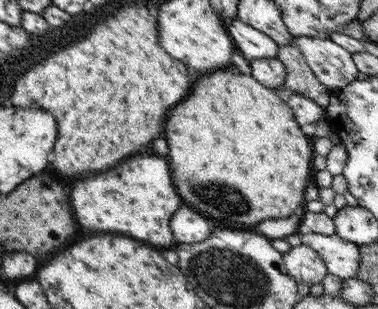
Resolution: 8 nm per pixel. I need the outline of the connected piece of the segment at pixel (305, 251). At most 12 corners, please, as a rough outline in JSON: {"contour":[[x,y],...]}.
{"contour":[[300,244],[282,254],[295,283],[308,287],[322,281],[324,262],[311,247]]}

